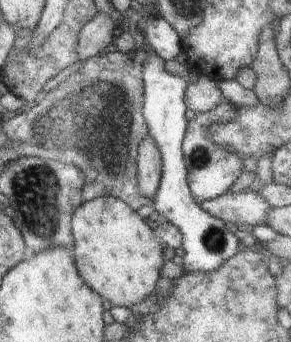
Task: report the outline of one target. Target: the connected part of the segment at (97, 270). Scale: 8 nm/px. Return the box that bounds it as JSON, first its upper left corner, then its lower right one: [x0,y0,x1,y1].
[72,196,165,307]

